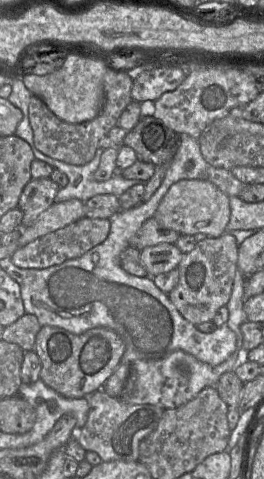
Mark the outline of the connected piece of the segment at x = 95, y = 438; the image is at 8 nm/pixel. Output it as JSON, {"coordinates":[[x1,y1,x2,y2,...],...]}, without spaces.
{"coordinates":[[103,390,88,394,87,401,88,418,74,439,86,451,96,452,102,461,138,461,140,442,156,429,165,409,150,404,128,404]]}

